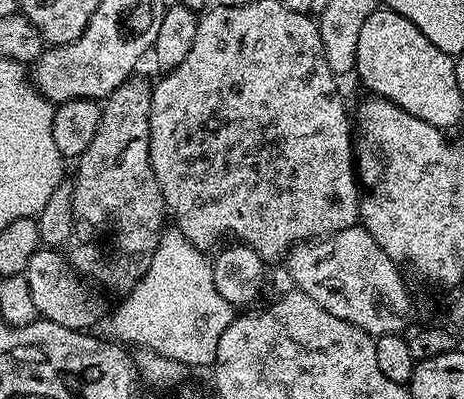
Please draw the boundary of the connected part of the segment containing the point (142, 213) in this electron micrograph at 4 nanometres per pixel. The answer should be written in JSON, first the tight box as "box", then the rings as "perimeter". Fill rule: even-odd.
{"box":[68,76,168,292],"perimeter":[[[131,76],[101,103],[100,128],[96,128],[92,144],[88,144],[88,148],[84,148],[82,155],[77,158],[78,171],[75,172],[74,178],[72,177],[74,191],[68,261],[83,279],[99,287],[107,286],[110,290],[122,290],[121,292],[128,292],[133,286],[137,286],[144,272],[148,272],[148,264],[152,264],[156,244],[164,229],[162,221],[165,218],[167,221],[168,218],[166,201],[160,192],[156,172],[152,172],[150,163],[152,86],[149,81],[146,83],[144,79],[138,77]]]}

